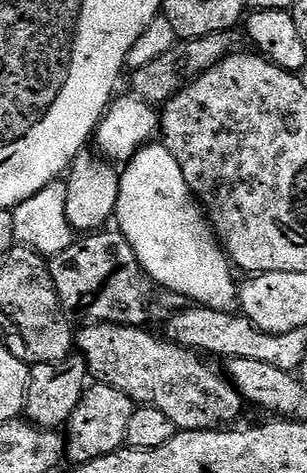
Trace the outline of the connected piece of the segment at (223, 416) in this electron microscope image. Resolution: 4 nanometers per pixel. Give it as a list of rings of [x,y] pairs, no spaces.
[[[97,321],[87,323],[77,333],[77,349],[85,359],[87,372],[100,385],[117,387],[136,406],[144,405],[162,411],[168,419],[173,419],[176,430],[201,431],[202,429],[218,429],[230,426],[243,413],[245,402],[243,396],[235,390],[235,386],[222,372],[219,373],[194,349],[184,349],[170,339],[162,336],[154,337],[146,333],[146,328],[138,325],[114,325],[111,322]]]

